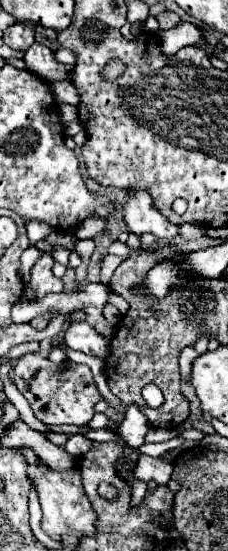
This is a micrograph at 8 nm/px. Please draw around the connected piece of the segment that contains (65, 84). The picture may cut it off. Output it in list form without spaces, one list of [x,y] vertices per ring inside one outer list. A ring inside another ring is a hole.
[[[71,80],[55,82],[55,84],[53,84],[53,90],[55,90],[55,96],[57,96],[57,102],[59,102],[59,104],[77,106],[80,103],[79,93]]]

